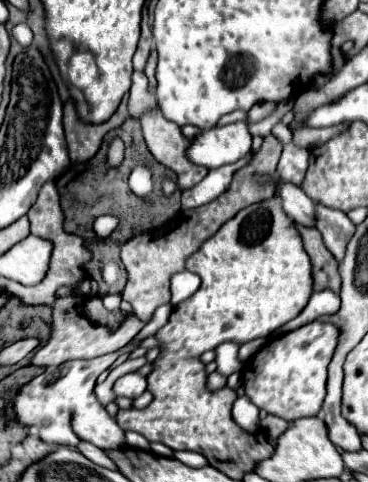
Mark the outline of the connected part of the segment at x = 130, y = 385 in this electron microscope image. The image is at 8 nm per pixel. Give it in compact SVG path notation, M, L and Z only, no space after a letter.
M125 374L115 382L115 394L117 396L127 396L131 400L139 398L147 388L147 378L141 374Z

